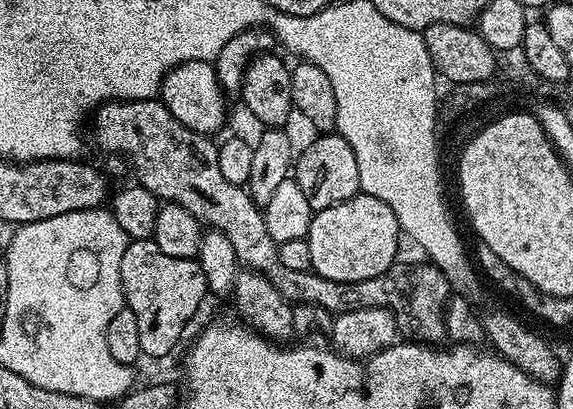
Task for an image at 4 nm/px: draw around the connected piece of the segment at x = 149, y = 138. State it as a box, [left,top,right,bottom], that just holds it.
[95,98,484,345]

